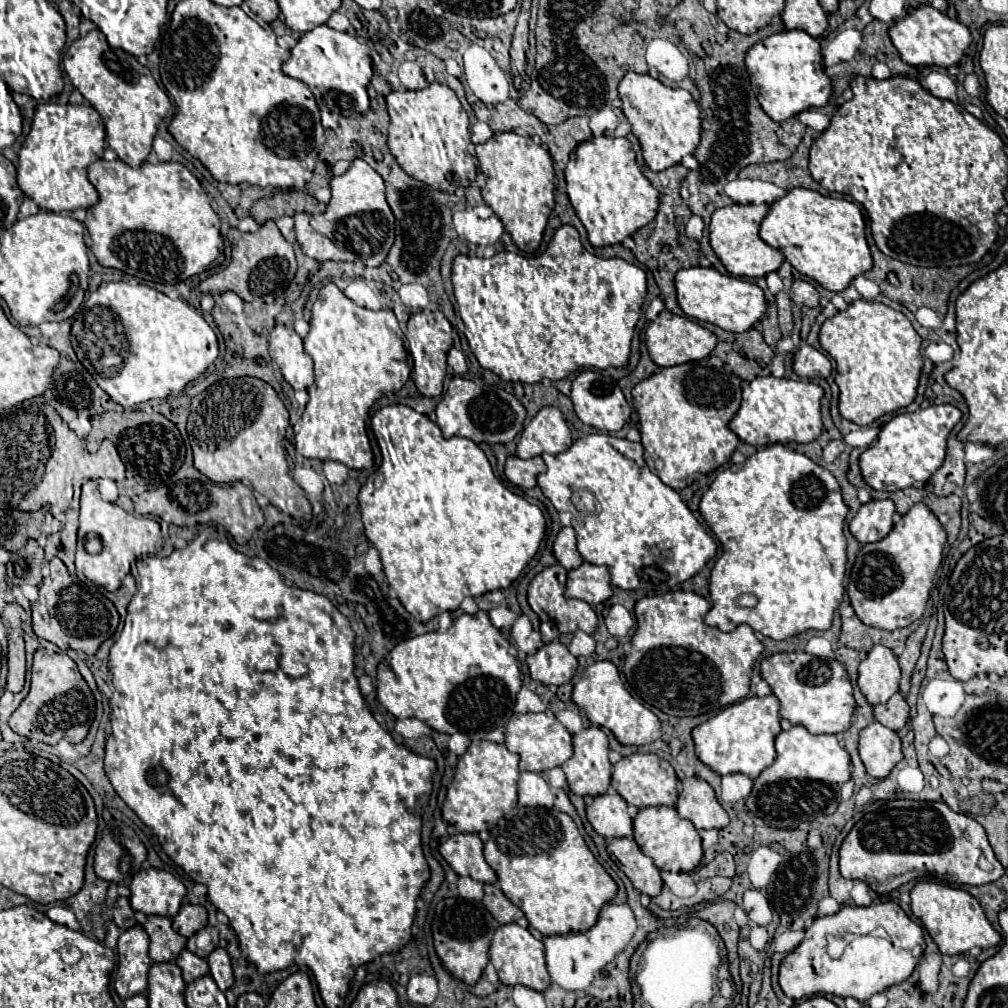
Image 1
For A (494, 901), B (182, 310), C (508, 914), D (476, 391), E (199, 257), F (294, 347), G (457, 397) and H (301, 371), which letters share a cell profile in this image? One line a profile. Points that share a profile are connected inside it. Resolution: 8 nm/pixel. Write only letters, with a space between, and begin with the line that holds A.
A C
B
D G
E
F H

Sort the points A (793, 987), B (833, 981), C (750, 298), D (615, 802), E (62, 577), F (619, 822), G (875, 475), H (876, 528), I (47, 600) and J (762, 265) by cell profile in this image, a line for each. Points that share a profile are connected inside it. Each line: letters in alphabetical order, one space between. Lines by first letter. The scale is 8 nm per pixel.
A B
C
D F
E I
G
H
J

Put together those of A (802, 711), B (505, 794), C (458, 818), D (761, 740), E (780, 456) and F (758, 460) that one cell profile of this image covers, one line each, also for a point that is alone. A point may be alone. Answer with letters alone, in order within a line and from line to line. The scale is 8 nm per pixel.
A
B C
D
E F

